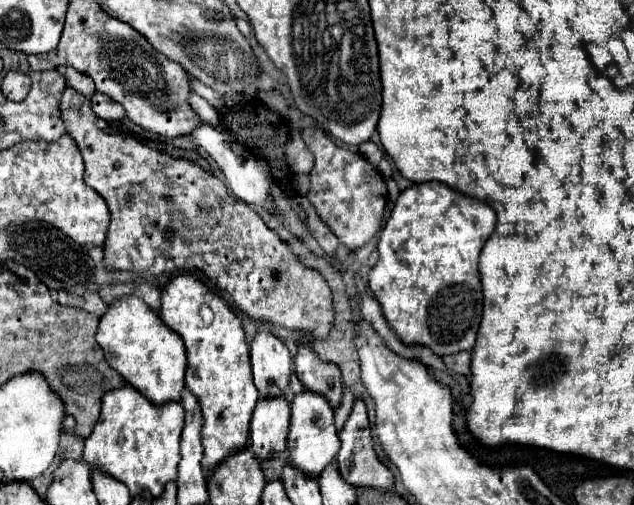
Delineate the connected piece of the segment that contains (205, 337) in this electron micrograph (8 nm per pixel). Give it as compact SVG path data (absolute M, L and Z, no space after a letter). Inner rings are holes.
M190 273L174 275L162 289L160 301L162 301L160 303L162 321L170 329L174 329L186 345L188 355L186 387L200 399L204 413L202 467L206 471L212 471L214 465L218 465L222 459L246 447L250 417L260 397L250 377L250 353L246 335L232 307L222 297L218 297L210 287L206 287L206 283L202 283L198 277ZM202 305L208 305L214 313L210 325L202 321L200 315Z

